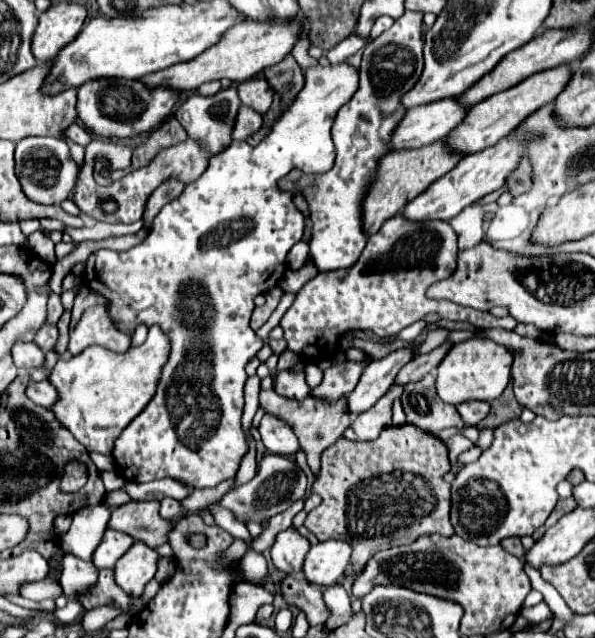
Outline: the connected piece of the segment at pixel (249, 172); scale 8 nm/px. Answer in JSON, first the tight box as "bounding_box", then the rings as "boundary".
{"bounding_box":[83,64,357,488],"boundary":[[[317,64],[305,68],[303,90],[257,146],[251,148],[247,142],[233,142],[223,152],[211,156],[201,178],[187,184],[179,198],[161,208],[149,228],[149,236],[139,246],[127,252],[101,248],[89,254],[83,280],[109,302],[107,312],[117,328],[125,334],[133,334],[137,324],[157,324],[171,342],[169,360],[161,368],[155,396],[115,442],[113,458],[123,478],[131,482],[151,482],[173,476],[193,488],[207,488],[237,474],[241,456],[247,452],[245,434],[241,430],[243,386],[247,380],[245,364],[265,344],[249,326],[255,310],[253,298],[277,286],[287,268],[287,252],[303,238],[307,220],[307,214],[295,206],[293,194],[281,190],[277,182],[293,168],[303,174],[325,174],[333,168],[333,118],[357,90],[357,82],[357,70],[349,64]]]}

